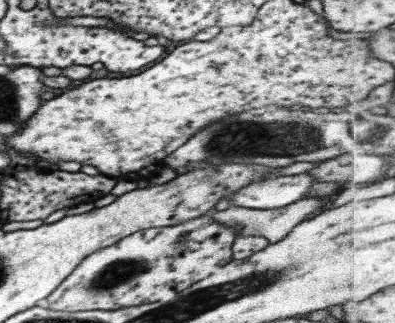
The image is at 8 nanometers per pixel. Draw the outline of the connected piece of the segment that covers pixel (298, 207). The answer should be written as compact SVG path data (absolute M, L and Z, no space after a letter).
M303 198L289 206L267 210L229 206L221 211L209 209L207 216L217 223L223 223L225 227L231 227L235 236L260 236L266 238L268 244L275 244L283 240L283 236L295 224L307 218L307 214L311 214L319 202L321 200L315 198Z

